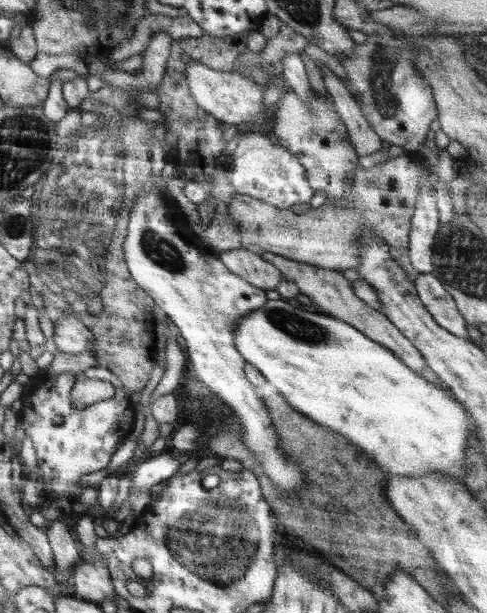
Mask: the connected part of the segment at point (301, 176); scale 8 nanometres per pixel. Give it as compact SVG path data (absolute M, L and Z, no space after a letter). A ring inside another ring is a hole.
M251 131L241 135L229 164L229 177L236 192L280 209L289 209L297 203L309 203L315 190L309 184L305 168L289 149L269 140L260 132Z

